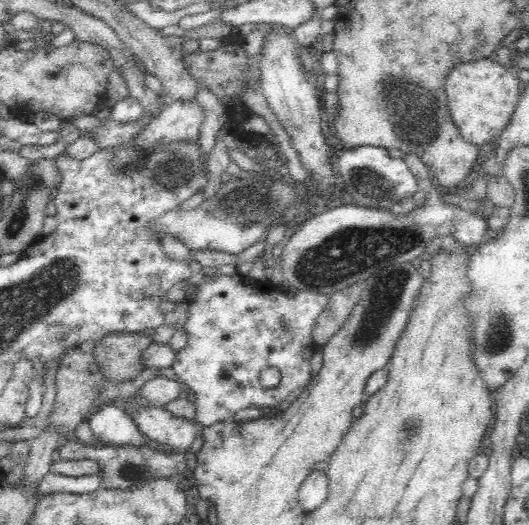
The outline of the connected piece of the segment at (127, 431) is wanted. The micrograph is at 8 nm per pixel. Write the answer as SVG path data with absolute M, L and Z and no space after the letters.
M105 403L100 408L91 414L90 418L87 419L87 422L90 425L92 434L96 436L99 444L101 445L146 445L152 449L160 450L164 453L175 453L176 450L172 449L166 444L160 445L156 441L145 437L137 428L135 421L128 415L127 411L121 404L116 403Z

